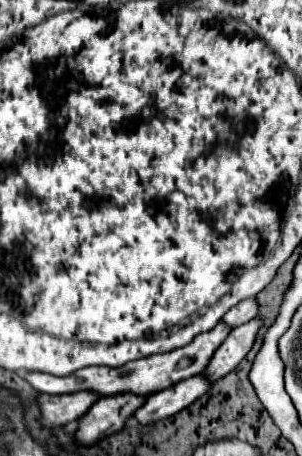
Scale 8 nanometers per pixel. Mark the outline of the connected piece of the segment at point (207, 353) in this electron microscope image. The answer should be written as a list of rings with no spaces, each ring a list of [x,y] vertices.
[[[219,322],[213,330],[207,330],[191,340],[191,344],[181,346],[171,352],[147,356],[143,360],[133,360],[131,364],[123,364],[123,368],[107,368],[107,366],[87,366],[83,370],[77,370],[69,376],[53,376],[47,372],[25,372],[25,378],[39,390],[47,394],[69,394],[69,392],[79,392],[79,390],[93,390],[99,392],[101,396],[113,396],[113,394],[123,394],[123,392],[133,392],[133,394],[155,394],[159,390],[165,390],[185,378],[191,378],[199,372],[203,372],[215,354],[215,350],[223,344],[223,340],[229,336],[231,328],[227,324]]]

